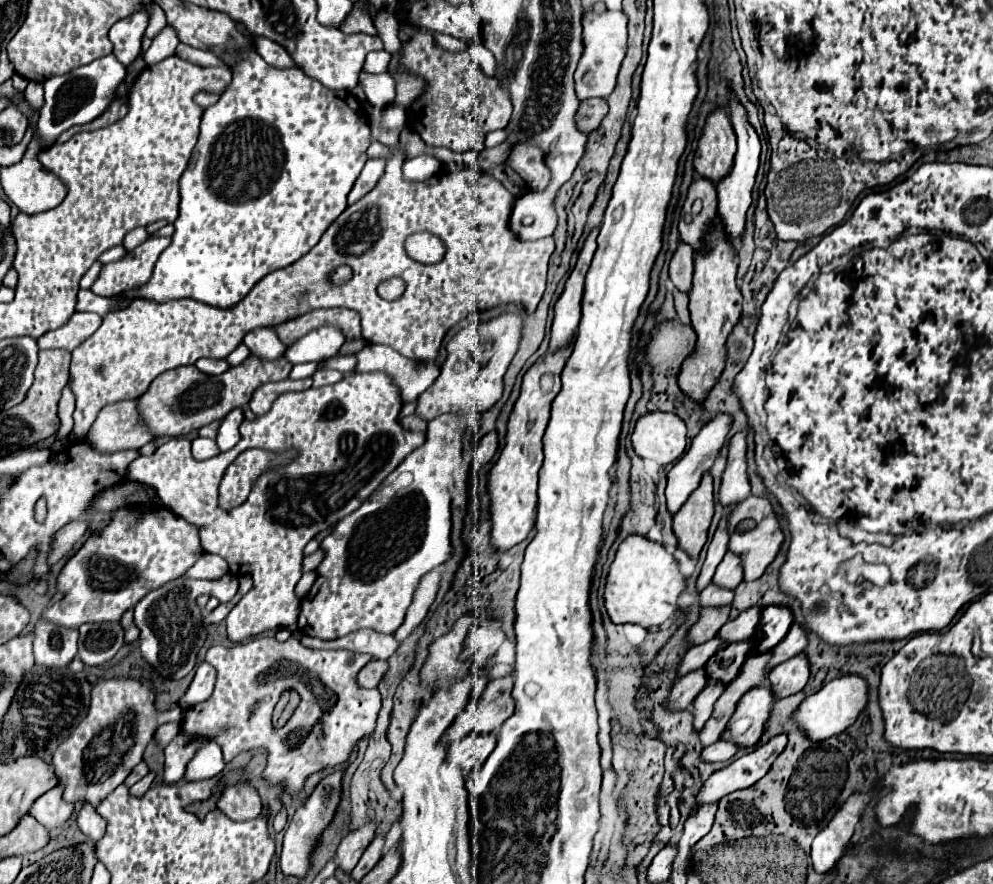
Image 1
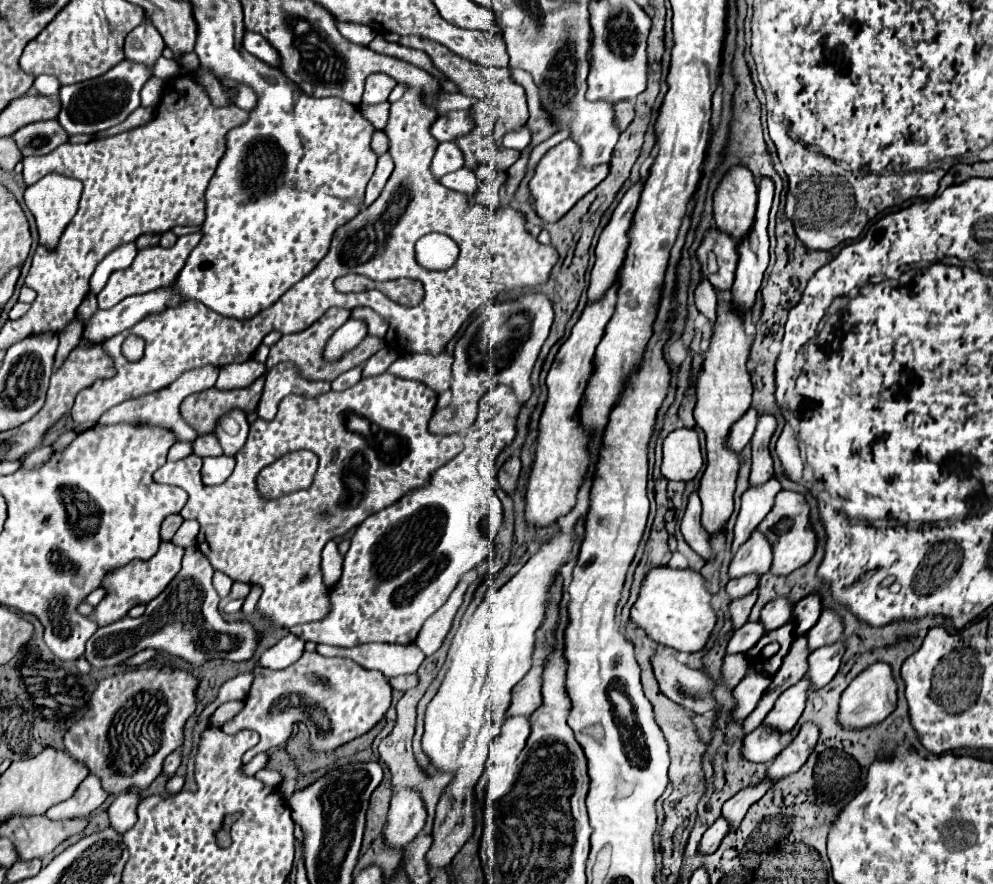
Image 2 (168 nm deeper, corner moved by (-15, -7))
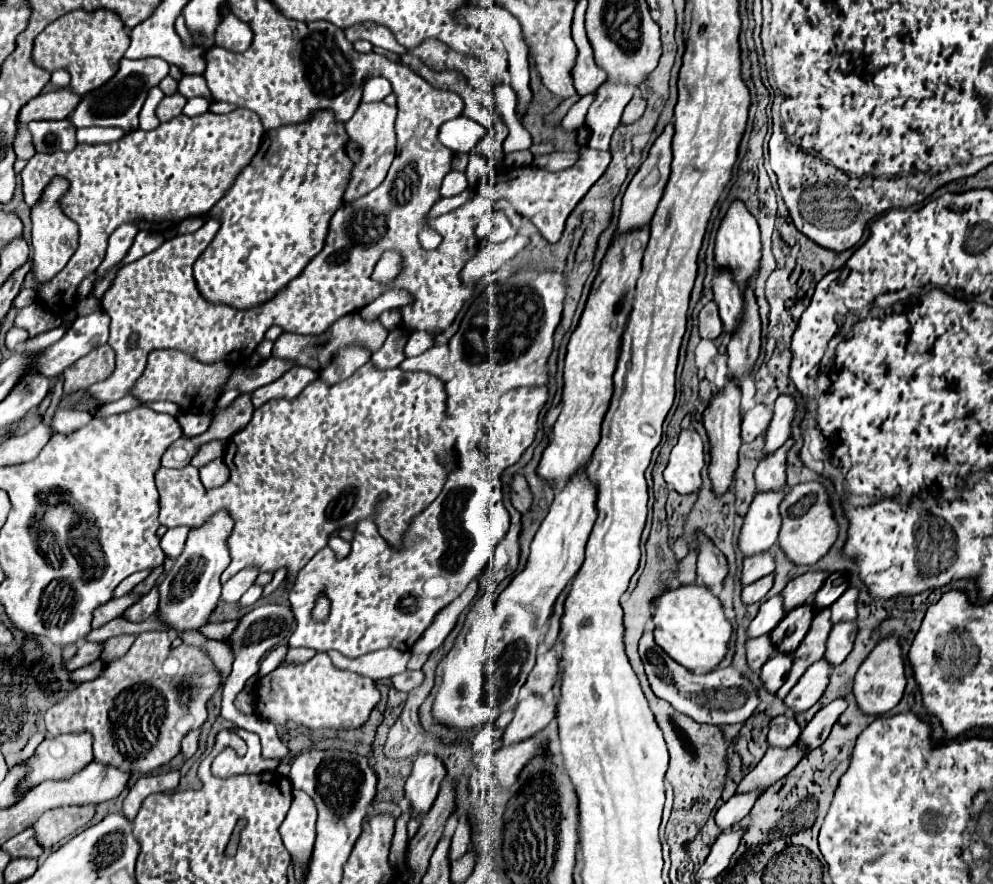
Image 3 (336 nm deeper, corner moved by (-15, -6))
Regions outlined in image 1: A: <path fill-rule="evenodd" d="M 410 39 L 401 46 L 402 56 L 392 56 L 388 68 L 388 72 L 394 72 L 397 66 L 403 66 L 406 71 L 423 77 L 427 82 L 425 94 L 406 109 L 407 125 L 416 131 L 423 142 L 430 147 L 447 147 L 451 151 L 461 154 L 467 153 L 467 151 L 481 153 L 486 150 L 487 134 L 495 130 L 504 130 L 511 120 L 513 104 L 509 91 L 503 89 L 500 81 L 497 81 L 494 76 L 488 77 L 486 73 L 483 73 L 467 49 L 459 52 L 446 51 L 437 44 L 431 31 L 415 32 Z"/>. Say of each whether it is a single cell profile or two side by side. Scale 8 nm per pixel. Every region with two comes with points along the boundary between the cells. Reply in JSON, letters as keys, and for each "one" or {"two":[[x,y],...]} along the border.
{"A":"one"}

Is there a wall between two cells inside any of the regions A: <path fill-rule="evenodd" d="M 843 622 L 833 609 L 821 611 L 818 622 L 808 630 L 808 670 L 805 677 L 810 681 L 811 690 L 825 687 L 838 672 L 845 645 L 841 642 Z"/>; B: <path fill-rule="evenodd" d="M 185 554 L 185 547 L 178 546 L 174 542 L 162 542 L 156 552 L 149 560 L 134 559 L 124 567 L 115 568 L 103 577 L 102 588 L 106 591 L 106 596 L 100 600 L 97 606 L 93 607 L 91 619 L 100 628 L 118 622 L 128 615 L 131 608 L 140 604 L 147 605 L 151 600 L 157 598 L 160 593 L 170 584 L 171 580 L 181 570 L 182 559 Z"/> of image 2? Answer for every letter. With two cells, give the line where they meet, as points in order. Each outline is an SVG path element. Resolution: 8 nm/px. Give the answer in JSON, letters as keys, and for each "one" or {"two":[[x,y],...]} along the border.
{"A":{"two":[[840,641],[822,645],[811,652]]},"B":"one"}

